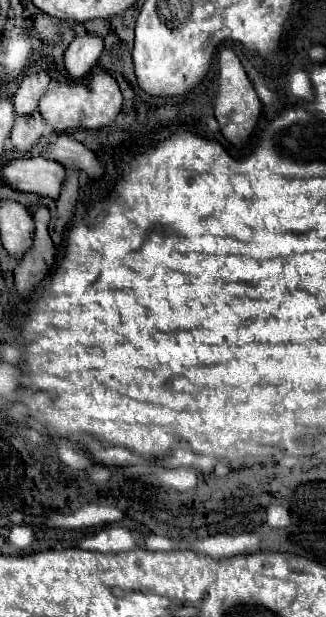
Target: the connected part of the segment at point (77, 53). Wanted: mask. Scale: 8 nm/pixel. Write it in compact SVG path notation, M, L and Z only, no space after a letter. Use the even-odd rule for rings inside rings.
M79 36L65 52L65 70L71 78L83 78L97 62L99 50L103 50L103 40L99 36Z

